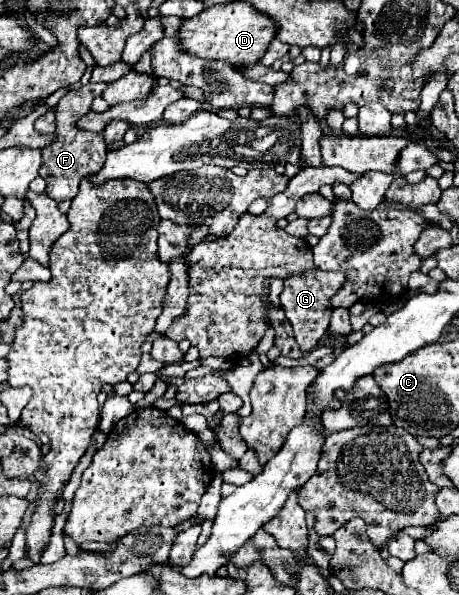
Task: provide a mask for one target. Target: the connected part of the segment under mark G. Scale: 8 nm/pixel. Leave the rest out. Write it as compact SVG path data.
M319 269L285 279L285 287L283 287L279 301L281 301L281 307L295 331L295 339L303 351L311 351L317 345L317 341L323 337L323 333L327 331L329 319L331 319L329 297L343 285L343 281L345 281L343 273L319 271Z

